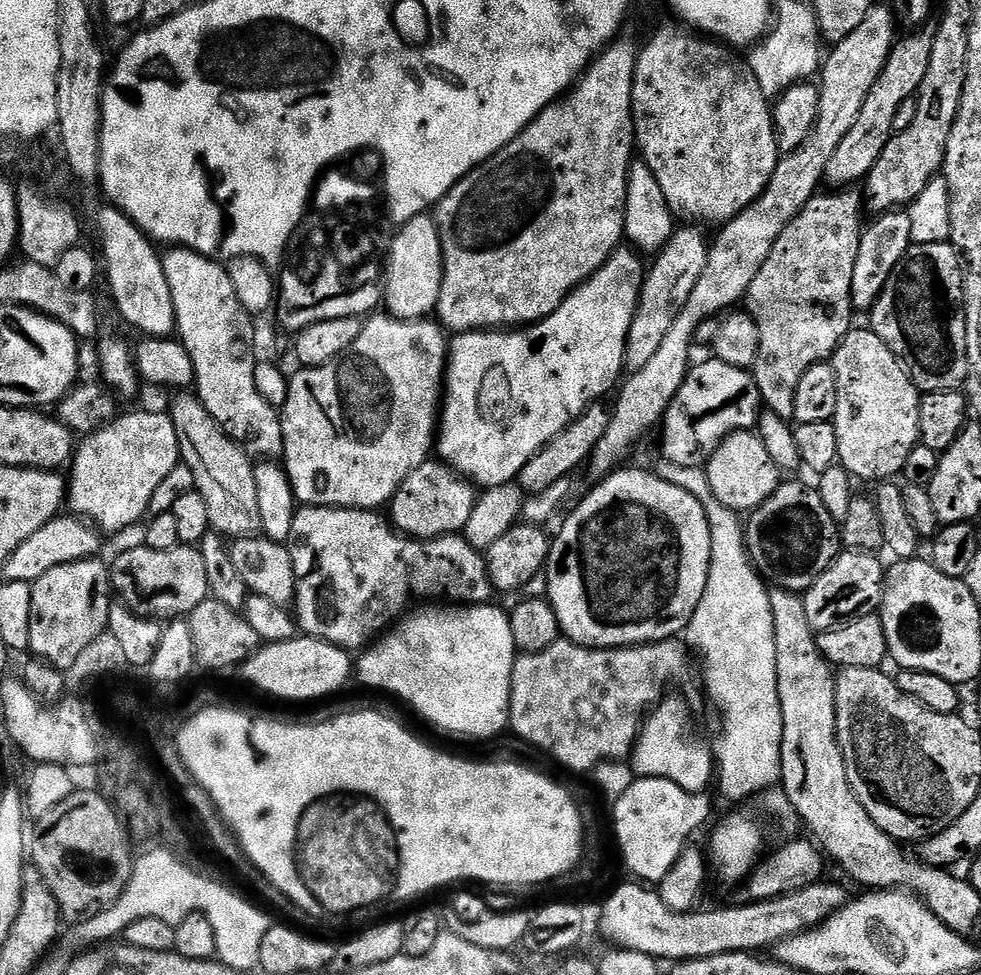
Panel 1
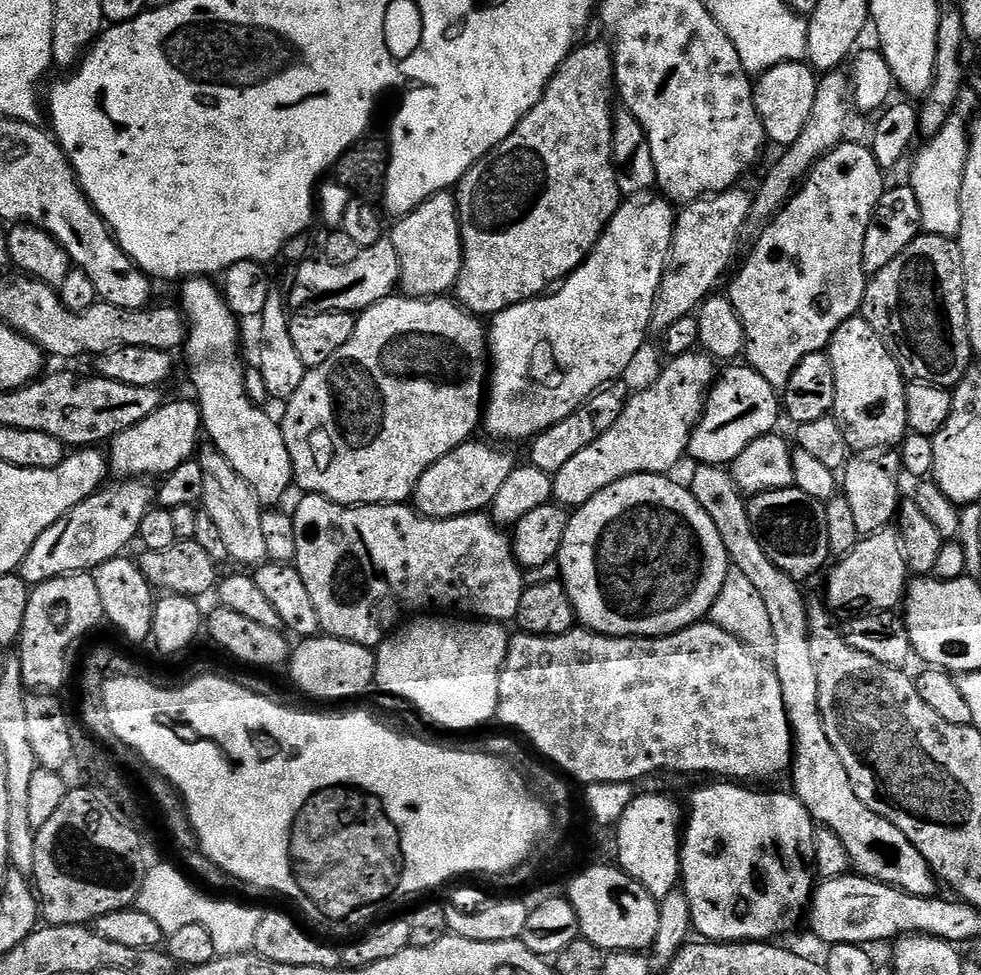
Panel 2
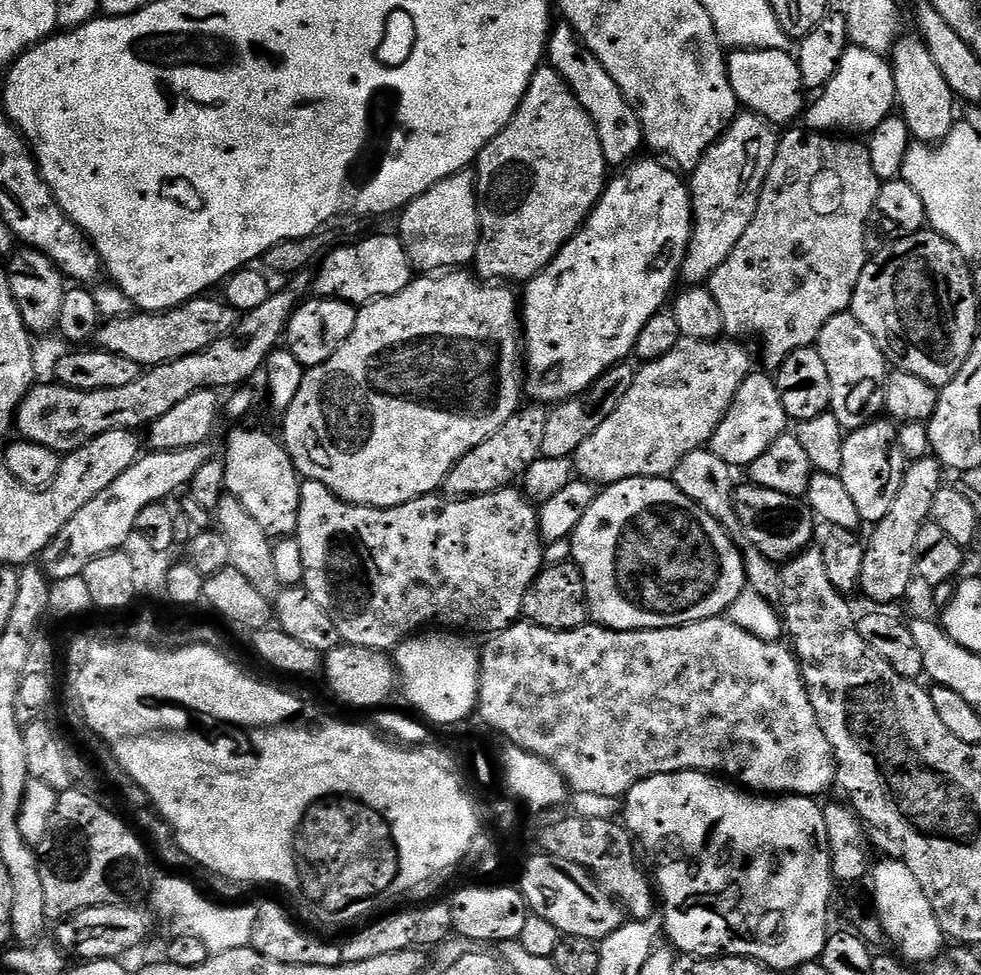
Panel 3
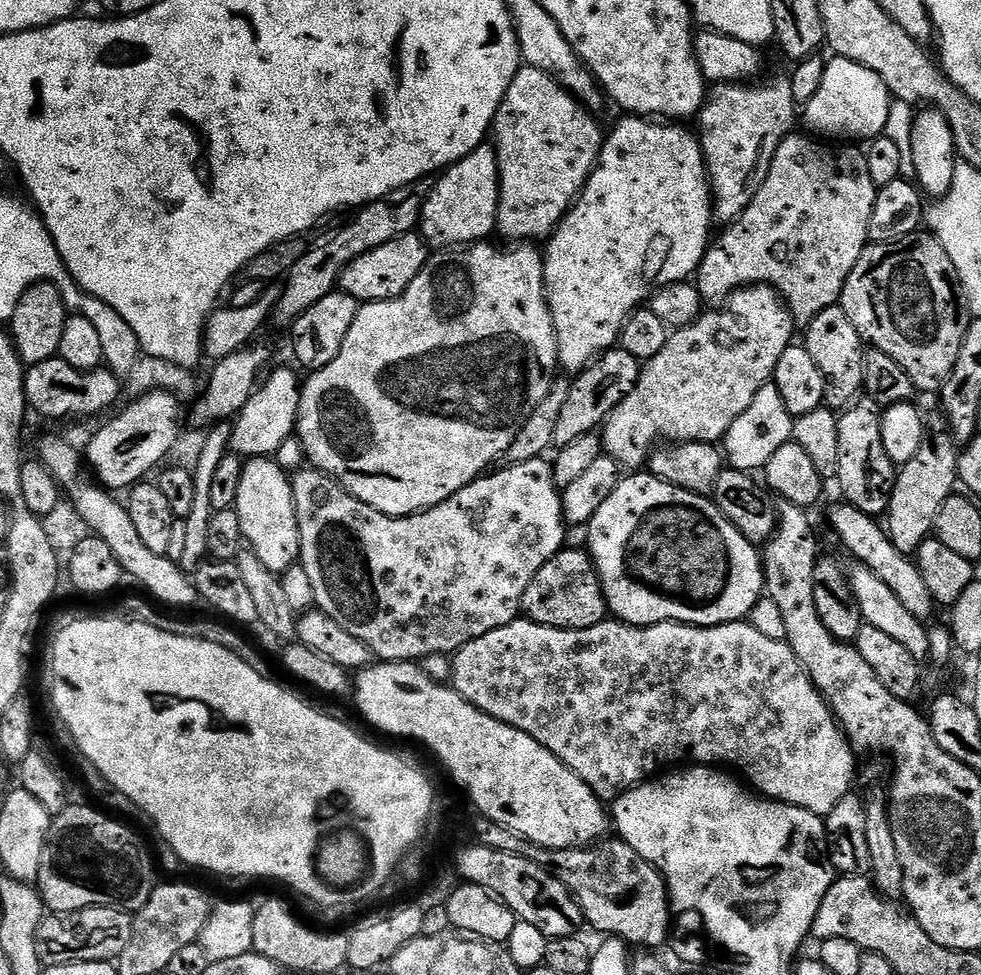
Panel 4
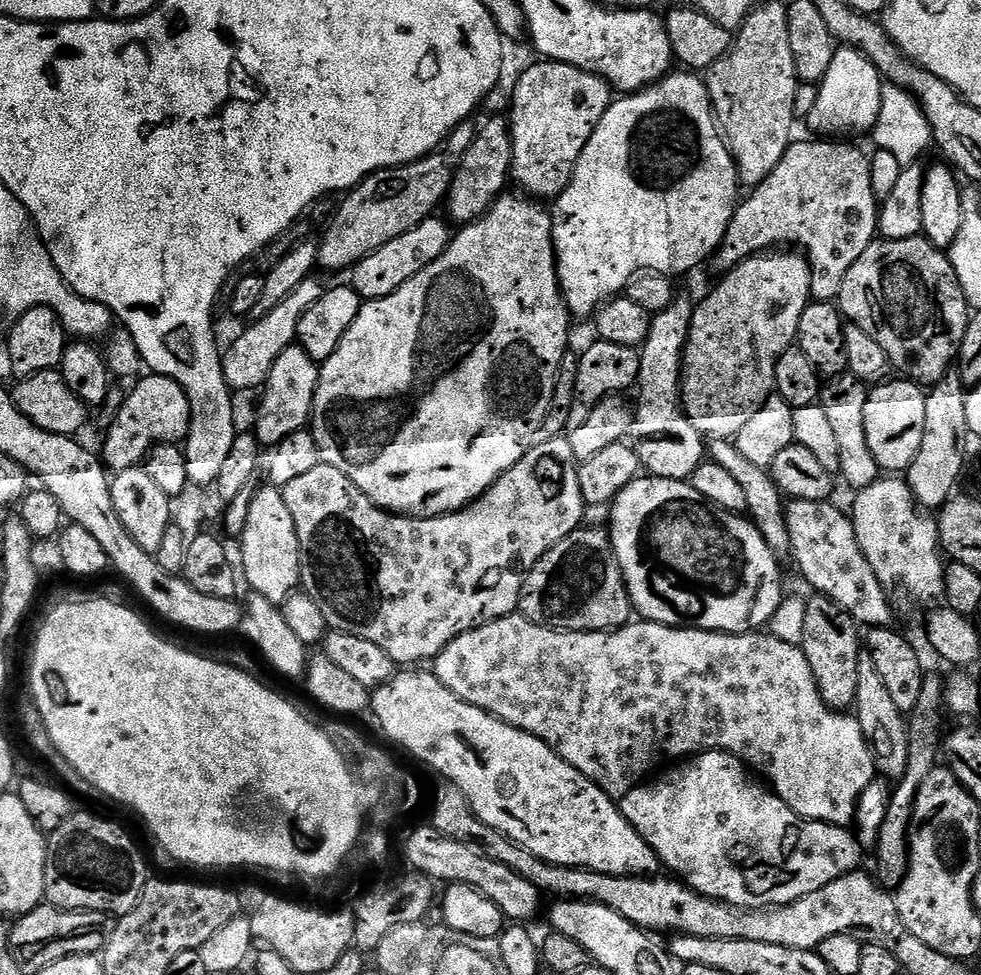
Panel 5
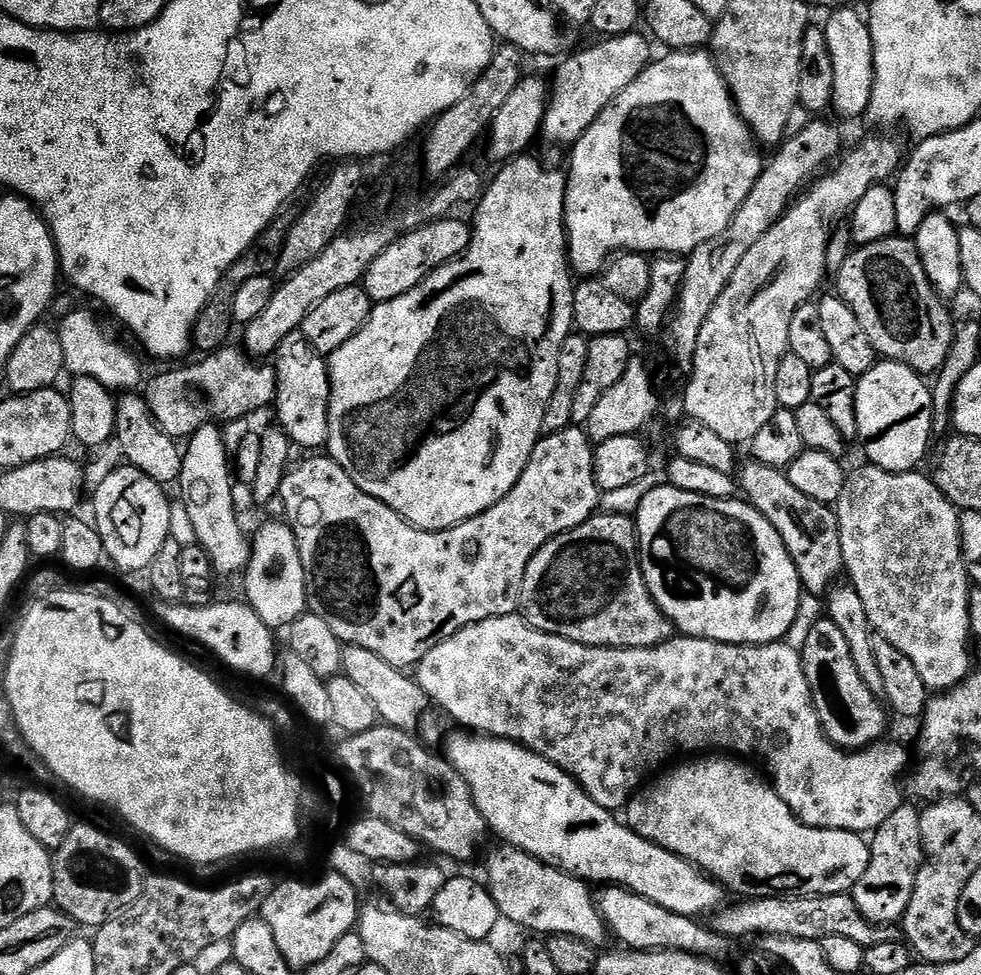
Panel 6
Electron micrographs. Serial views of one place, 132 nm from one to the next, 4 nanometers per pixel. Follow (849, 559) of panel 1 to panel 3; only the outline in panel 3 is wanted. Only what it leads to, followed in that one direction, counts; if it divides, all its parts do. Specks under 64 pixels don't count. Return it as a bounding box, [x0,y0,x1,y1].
[859,454,946,606]

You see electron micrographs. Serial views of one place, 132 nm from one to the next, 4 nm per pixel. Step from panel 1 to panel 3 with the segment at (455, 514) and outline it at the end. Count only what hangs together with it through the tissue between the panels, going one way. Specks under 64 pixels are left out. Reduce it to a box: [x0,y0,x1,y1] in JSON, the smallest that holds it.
[442,402,549,498]

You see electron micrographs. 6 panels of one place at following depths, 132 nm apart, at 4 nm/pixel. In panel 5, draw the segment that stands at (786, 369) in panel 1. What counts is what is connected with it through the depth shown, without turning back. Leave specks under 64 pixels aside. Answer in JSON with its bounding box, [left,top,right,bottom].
[710,138,878,302]

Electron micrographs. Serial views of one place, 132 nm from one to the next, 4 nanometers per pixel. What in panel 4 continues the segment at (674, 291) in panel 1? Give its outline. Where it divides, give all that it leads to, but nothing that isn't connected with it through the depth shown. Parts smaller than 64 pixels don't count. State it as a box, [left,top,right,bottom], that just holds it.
[698,79,798,226]

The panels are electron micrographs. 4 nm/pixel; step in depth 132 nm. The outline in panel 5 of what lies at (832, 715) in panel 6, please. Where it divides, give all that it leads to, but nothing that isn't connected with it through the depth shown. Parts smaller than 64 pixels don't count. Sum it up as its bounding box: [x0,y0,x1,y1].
[802,594,861,709]

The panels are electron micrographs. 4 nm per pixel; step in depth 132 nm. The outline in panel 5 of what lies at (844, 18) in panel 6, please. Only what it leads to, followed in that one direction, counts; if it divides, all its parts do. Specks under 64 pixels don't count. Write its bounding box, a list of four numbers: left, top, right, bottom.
[806,47,884,138]

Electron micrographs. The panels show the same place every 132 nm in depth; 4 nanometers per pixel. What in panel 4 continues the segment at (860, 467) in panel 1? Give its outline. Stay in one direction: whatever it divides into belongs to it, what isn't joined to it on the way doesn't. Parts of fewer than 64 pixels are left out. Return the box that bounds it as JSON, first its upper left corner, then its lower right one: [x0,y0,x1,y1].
[802,306,866,410]

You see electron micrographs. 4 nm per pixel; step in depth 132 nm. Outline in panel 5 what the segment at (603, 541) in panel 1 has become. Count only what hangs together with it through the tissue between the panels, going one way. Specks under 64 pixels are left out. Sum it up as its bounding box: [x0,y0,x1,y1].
[610,475,786,634]

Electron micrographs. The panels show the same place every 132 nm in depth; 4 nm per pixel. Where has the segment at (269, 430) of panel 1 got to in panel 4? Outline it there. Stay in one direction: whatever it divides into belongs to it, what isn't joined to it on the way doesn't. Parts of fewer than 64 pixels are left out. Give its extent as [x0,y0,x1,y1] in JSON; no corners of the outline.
[235,456,300,574]

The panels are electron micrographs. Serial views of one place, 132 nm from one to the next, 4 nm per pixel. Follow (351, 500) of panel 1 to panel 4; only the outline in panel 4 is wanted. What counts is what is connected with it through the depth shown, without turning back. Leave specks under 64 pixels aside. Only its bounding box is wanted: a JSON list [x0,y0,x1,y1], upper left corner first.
[295,242,560,516]

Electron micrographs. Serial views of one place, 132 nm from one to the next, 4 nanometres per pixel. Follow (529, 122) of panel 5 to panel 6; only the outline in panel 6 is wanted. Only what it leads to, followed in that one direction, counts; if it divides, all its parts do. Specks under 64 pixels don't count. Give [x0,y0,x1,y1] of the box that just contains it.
[543,31,654,144]

